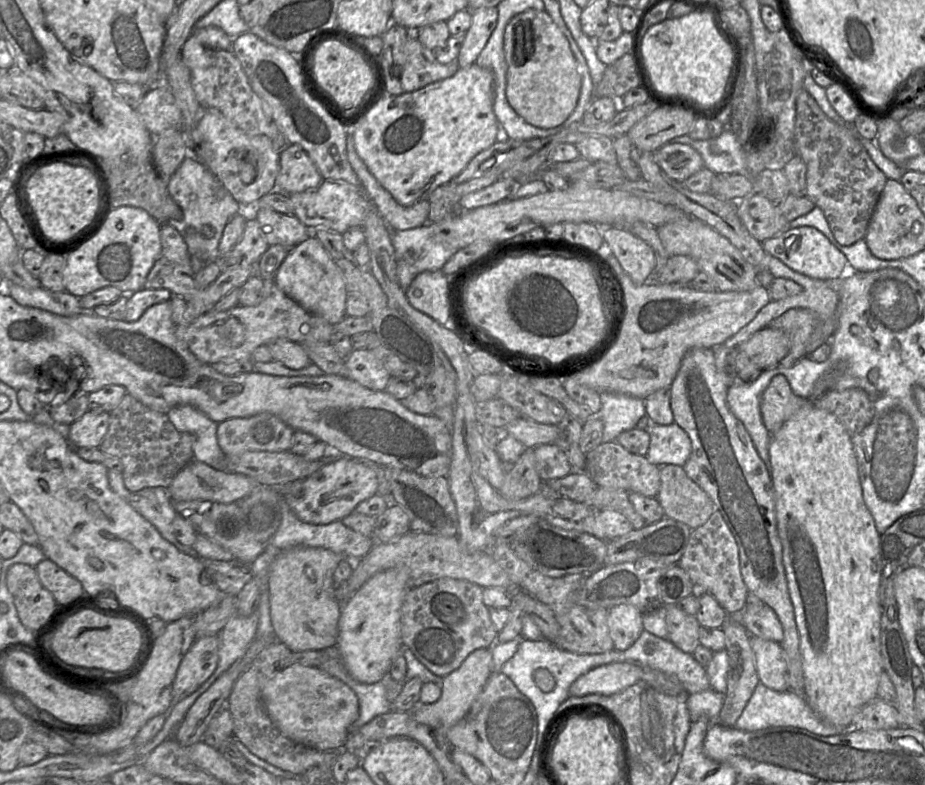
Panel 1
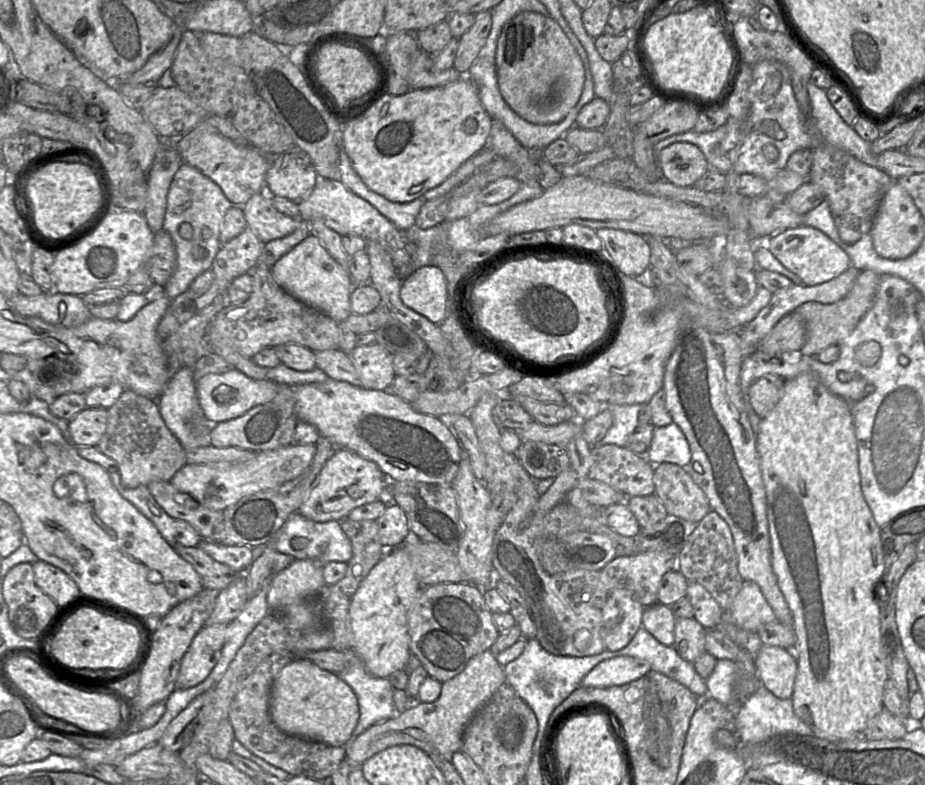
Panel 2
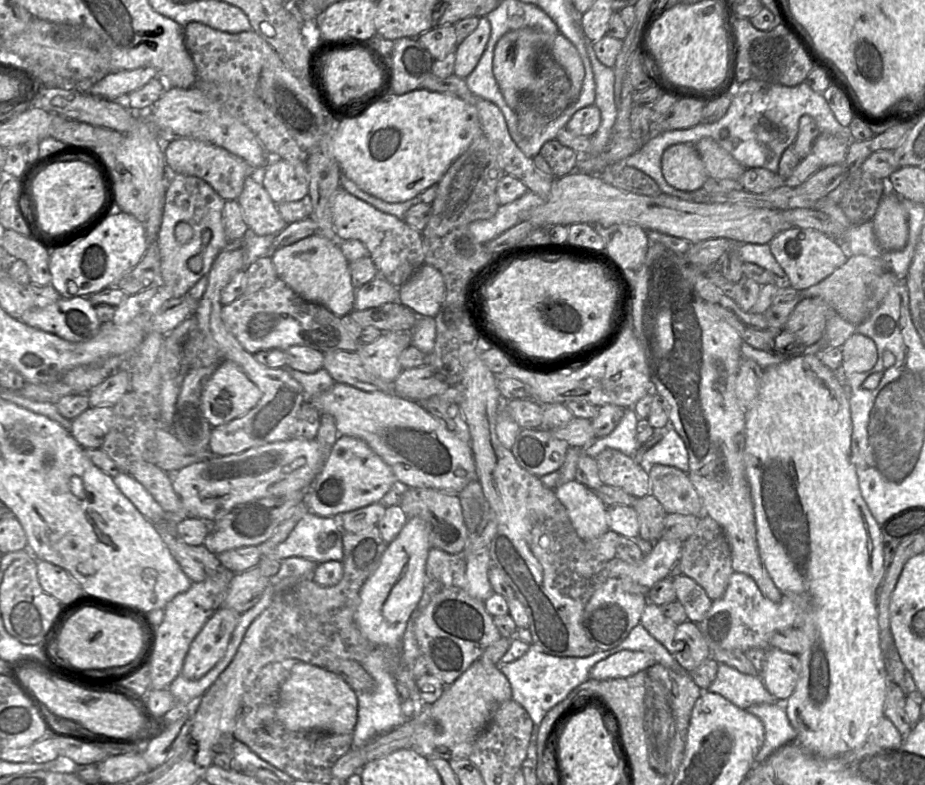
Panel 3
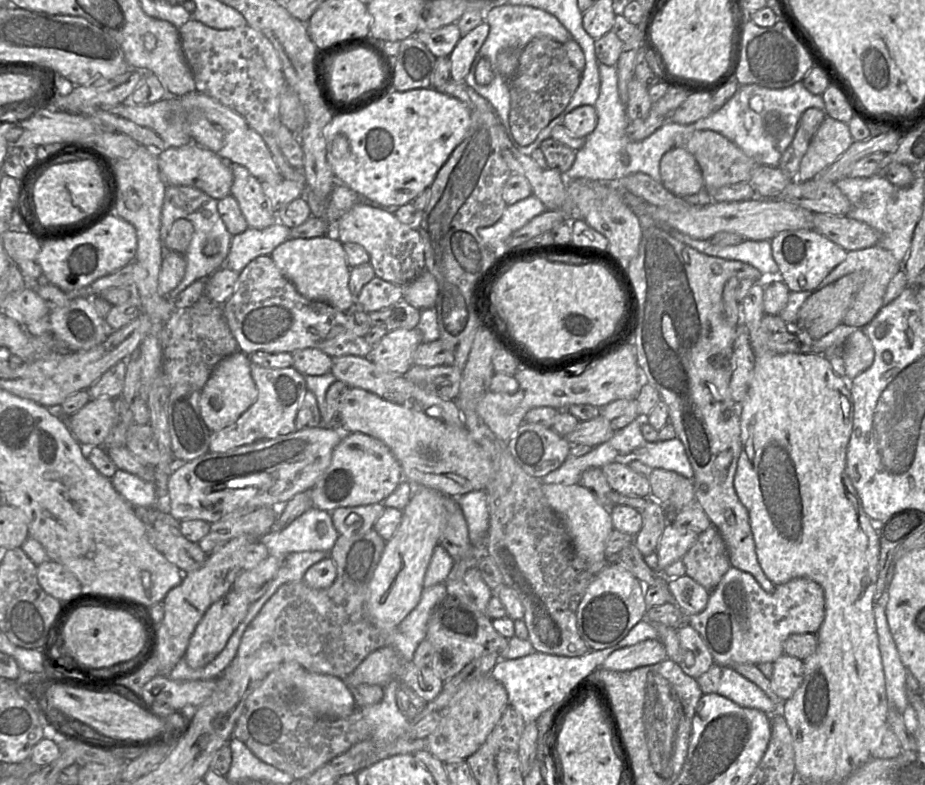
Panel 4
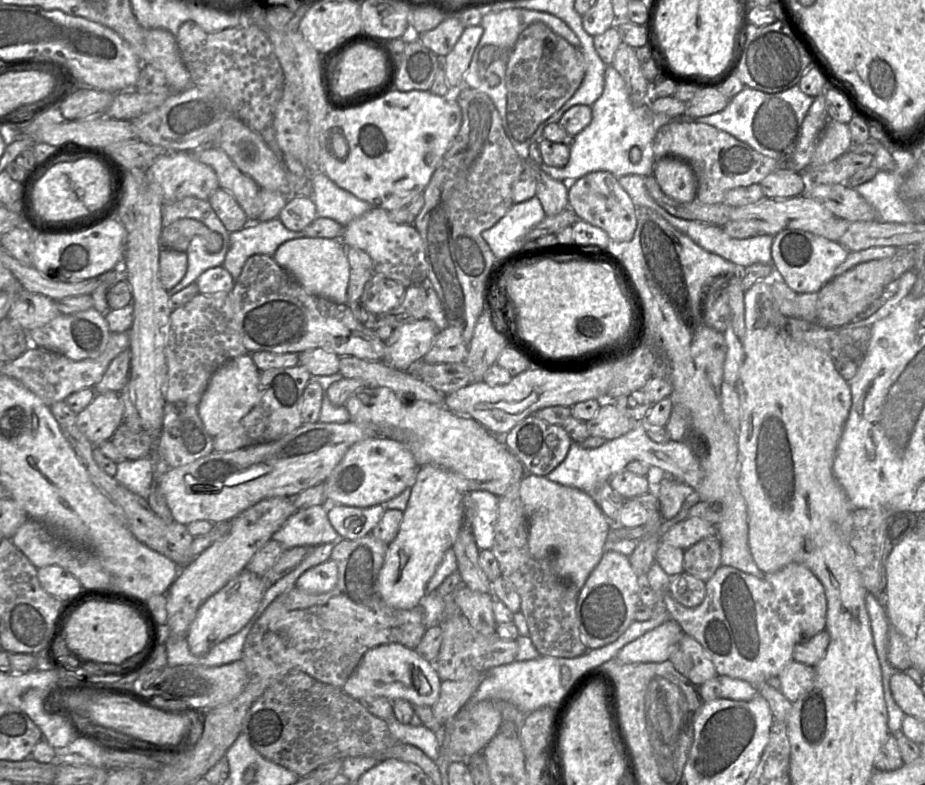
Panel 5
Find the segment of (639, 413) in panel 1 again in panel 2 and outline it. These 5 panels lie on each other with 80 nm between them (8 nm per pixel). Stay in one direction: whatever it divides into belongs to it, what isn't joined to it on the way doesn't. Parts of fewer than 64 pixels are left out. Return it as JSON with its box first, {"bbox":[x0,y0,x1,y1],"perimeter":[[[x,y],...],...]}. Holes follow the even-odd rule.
{"bbox":[593,404,642,447],"perimeter":[[[642,404],[610,405],[608,407],[613,415],[613,424],[605,436],[593,446],[615,444],[626,447],[628,436],[638,426],[638,414]]]}

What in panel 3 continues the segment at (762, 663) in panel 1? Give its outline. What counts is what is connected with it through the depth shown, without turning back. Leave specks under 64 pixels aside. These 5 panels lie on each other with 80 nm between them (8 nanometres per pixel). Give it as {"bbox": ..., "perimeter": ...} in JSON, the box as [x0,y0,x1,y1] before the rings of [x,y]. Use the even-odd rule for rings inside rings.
{"bbox":[761,649,800,704],"perimeter":[[[768,649],[761,678],[770,694],[784,704],[794,692],[800,672],[798,656],[779,649]]]}

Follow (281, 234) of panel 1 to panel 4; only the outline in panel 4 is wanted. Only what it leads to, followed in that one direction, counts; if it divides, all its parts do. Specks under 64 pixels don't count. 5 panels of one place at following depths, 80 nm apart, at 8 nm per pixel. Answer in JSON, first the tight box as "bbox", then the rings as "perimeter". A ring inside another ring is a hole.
{"bbox":[231,163,278,229],"perimeter":[[[231,163],[233,183],[231,195],[237,200],[248,227],[265,229],[278,221],[278,214],[263,193],[261,182],[245,167]]]}

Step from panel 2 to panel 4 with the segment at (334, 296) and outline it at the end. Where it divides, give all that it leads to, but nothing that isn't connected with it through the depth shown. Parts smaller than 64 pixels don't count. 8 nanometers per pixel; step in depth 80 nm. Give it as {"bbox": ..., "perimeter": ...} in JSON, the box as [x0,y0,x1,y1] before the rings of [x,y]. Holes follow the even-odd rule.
{"bbox":[270,235,356,312],"perimeter":[[[333,235],[287,240],[277,246],[270,256],[277,268],[303,297],[328,303],[342,312],[349,311],[356,304],[356,299],[349,289],[351,268],[343,243]]]}

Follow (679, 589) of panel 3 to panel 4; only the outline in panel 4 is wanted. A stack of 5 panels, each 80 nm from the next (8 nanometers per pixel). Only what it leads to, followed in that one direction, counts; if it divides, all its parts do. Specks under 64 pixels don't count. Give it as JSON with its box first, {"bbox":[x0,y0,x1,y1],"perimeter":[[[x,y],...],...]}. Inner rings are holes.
{"bbox":[668,574,710,617],"perimeter":[[[686,574],[668,579],[668,589],[686,617],[702,612],[707,606],[710,592]]]}

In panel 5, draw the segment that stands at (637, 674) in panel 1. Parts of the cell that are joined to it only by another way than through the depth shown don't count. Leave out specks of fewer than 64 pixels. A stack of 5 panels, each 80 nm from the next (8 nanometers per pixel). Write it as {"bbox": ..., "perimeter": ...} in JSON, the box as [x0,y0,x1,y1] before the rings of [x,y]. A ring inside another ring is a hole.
{"bbox":[616,618,684,664],"perimeter":[[[672,618],[624,646],[616,659],[625,664],[661,663],[669,660],[672,652],[680,648],[684,636],[680,625]]]}

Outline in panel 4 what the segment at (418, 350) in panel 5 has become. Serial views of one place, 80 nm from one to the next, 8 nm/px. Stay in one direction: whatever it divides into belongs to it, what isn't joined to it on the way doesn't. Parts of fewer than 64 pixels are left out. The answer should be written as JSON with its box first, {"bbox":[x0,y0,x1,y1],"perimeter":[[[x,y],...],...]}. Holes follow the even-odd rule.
{"bbox":[368,328,422,376],"perimeter":[[[417,328],[398,329],[388,332],[373,346],[368,358],[387,372],[405,376],[414,365],[414,353],[422,343],[422,336]]]}

